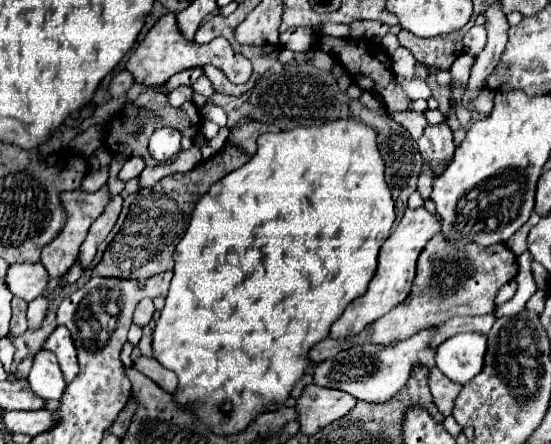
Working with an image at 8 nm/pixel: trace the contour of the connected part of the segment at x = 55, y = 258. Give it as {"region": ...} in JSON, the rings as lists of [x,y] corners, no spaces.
{"region":[[[104,185],[102,189],[98,189],[98,191],[92,193],[92,195],[90,195],[90,193],[84,193],[84,191],[80,191],[80,189],[62,195],[62,203],[64,203],[64,207],[66,207],[68,221],[66,221],[64,229],[60,231],[60,235],[58,235],[50,245],[46,245],[46,247],[42,249],[42,265],[46,267],[46,271],[50,273],[50,277],[60,277],[60,275],[64,275],[64,273],[72,267],[72,263],[74,263],[76,257],[78,257],[80,245],[84,243],[84,239],[86,239],[86,235],[88,235],[88,229],[90,229],[92,221],[94,221],[98,215],[102,215],[102,211],[104,211],[104,207],[106,207],[108,201],[110,201],[110,189],[108,189],[108,185]]]}

